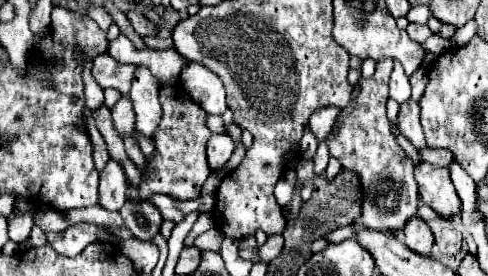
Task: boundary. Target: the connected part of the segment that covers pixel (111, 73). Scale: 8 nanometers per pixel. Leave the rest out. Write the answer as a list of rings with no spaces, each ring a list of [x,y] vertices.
[[[100,54],[94,58],[92,76],[102,88],[116,88],[124,96],[128,96],[134,70],[136,70],[136,64],[120,64],[118,60],[112,60],[112,56]]]

